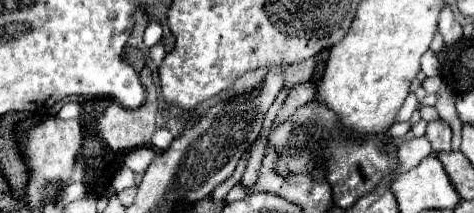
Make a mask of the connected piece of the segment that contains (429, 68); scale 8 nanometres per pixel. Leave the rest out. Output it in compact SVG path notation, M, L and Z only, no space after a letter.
M427 49L427 53L423 55L423 59L421 59L421 69L423 69L423 73L425 73L427 77L439 75L439 61L437 61L437 57L435 57L435 53L433 53L431 49Z

